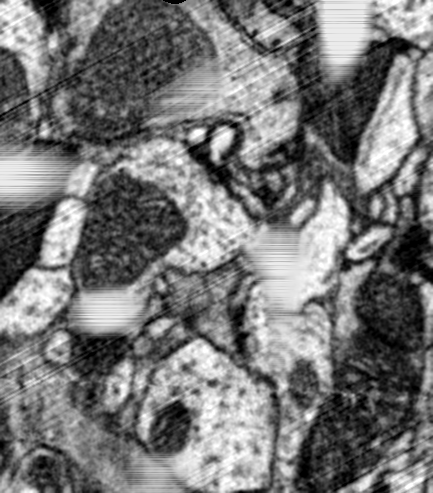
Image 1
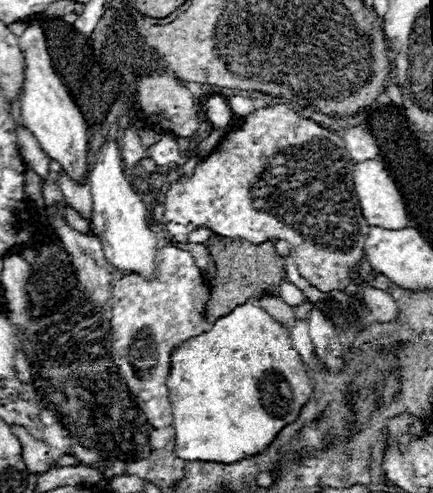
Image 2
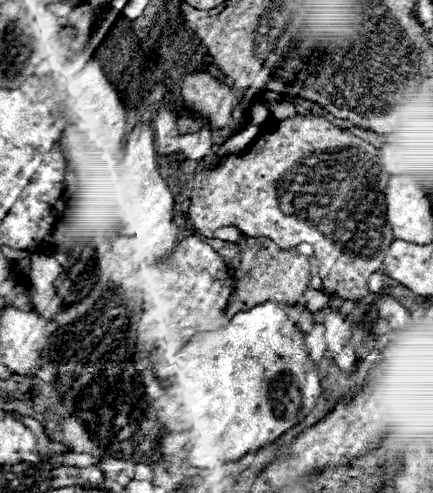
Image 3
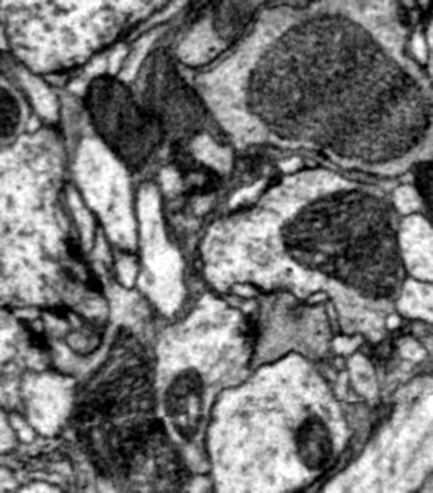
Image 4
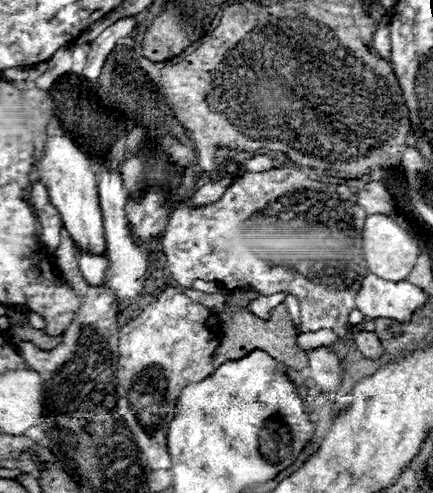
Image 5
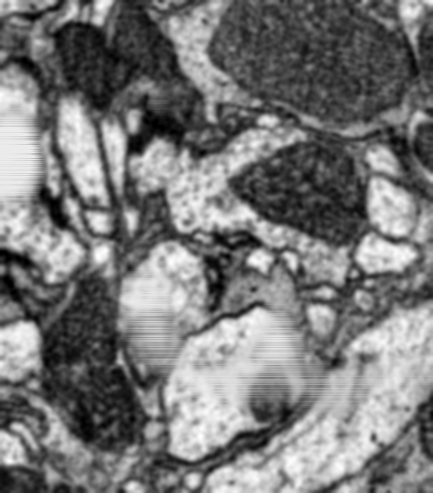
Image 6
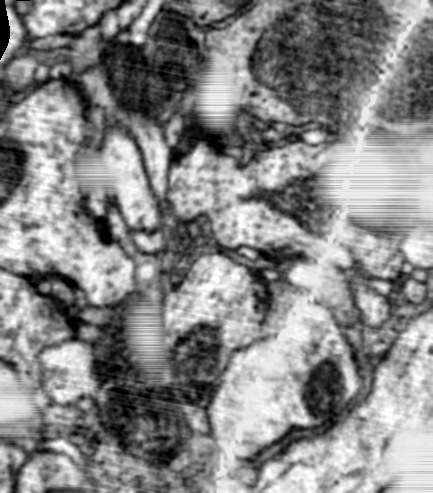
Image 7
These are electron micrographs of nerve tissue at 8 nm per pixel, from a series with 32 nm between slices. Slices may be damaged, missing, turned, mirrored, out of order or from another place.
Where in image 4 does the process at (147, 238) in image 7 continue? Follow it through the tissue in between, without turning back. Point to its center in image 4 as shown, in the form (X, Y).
(127, 266)

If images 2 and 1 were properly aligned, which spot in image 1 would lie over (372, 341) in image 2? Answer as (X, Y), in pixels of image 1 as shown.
(73, 378)

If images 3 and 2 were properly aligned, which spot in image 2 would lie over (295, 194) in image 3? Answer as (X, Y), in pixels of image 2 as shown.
(265, 191)

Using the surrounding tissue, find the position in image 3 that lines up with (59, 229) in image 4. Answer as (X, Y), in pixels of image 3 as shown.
(56, 172)

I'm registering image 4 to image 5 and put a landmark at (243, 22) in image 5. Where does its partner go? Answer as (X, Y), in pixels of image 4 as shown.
(278, 24)

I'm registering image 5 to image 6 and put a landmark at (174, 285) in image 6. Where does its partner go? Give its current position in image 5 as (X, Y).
(175, 333)

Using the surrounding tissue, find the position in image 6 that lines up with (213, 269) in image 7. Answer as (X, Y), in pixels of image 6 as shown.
(168, 253)

